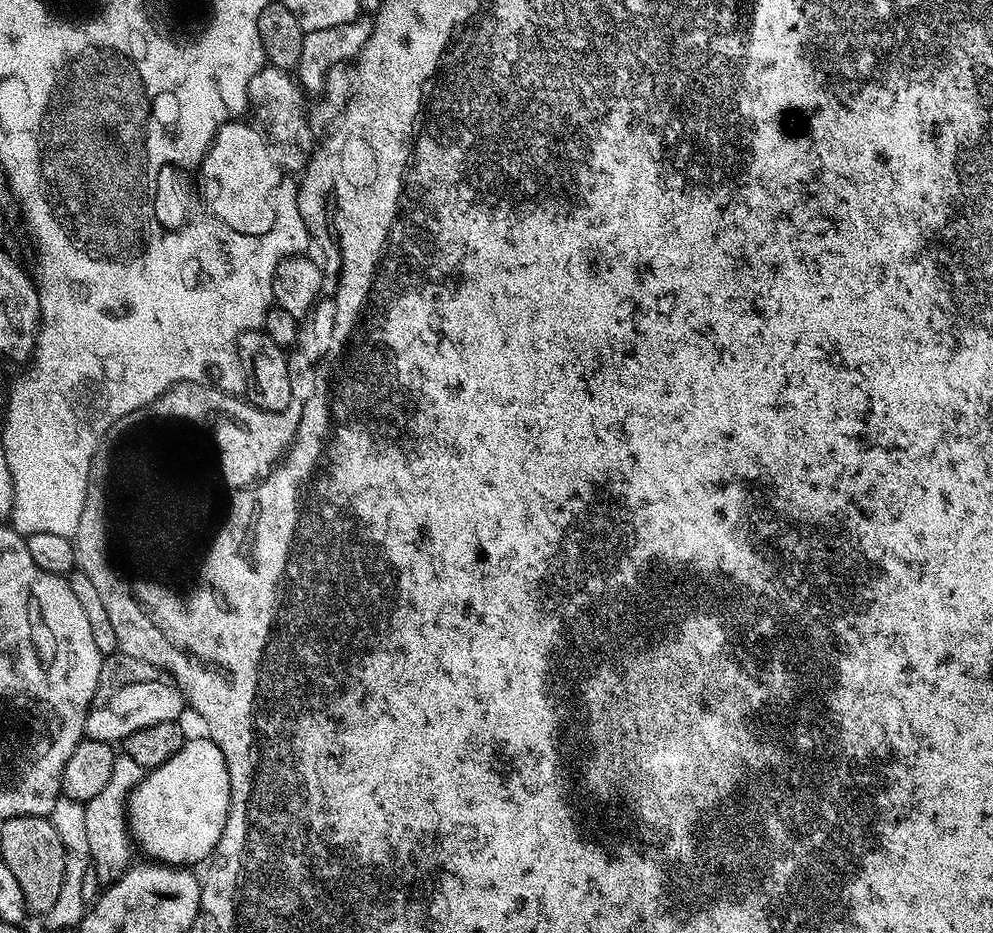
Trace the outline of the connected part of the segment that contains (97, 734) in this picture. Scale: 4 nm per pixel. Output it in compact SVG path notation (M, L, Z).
M164 678L137 682L118 690L105 705L93 707L86 718L85 737L89 740L106 742L113 746L119 745L130 734L142 730L146 726L154 726L158 722L179 721L180 715L186 712L186 696L172 684L167 684Z

